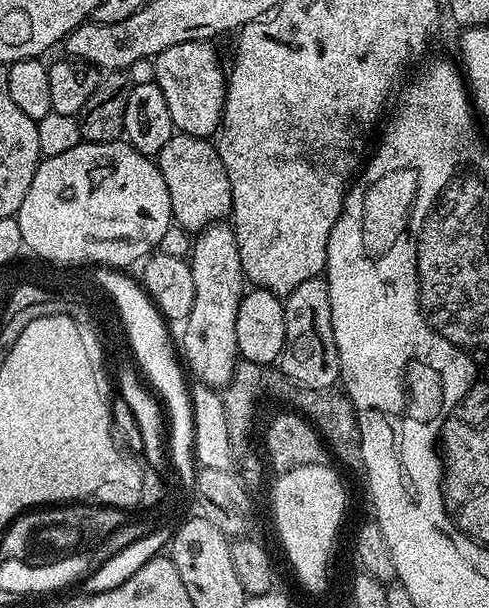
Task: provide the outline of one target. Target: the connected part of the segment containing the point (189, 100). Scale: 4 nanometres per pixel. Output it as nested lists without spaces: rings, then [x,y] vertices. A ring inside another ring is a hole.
[[[210,41],[173,44],[155,55],[155,83],[165,92],[169,116],[176,131],[194,138],[210,139],[223,121],[223,101],[227,95],[225,66],[219,63],[219,54]]]

